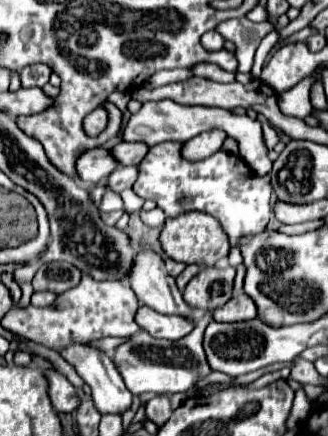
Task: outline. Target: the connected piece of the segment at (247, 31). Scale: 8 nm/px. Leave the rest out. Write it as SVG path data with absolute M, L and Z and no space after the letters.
M246 17L242 19L226 19L222 23L218 23L216 31L232 41L236 45L236 59L238 59L238 71L248 73L252 67L252 57L256 47L260 45L260 41L274 31L274 25L270 21L262 21L262 23L252 23Z

